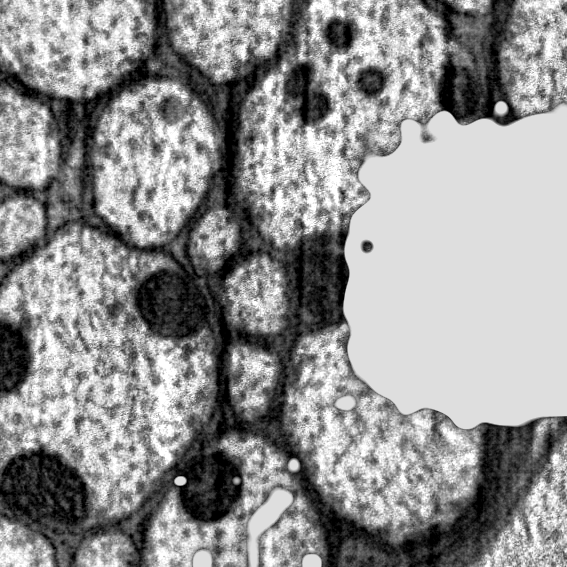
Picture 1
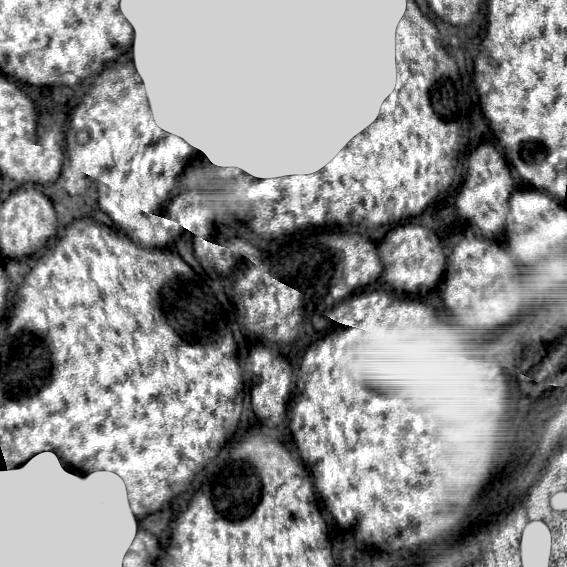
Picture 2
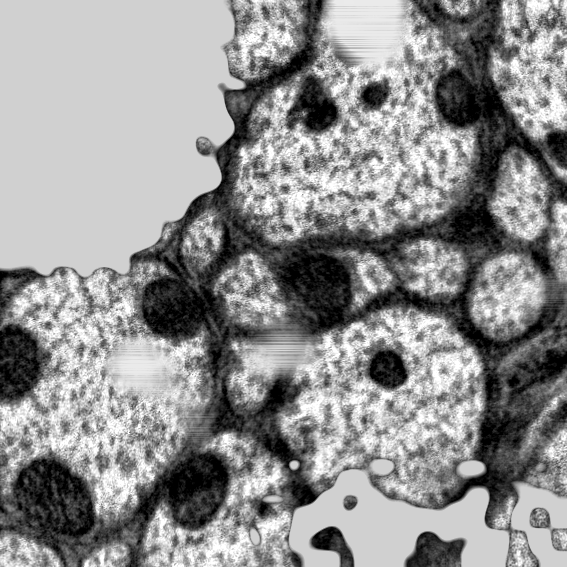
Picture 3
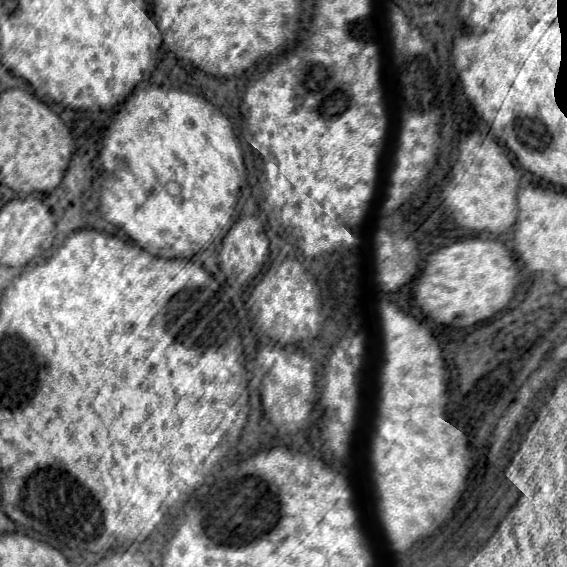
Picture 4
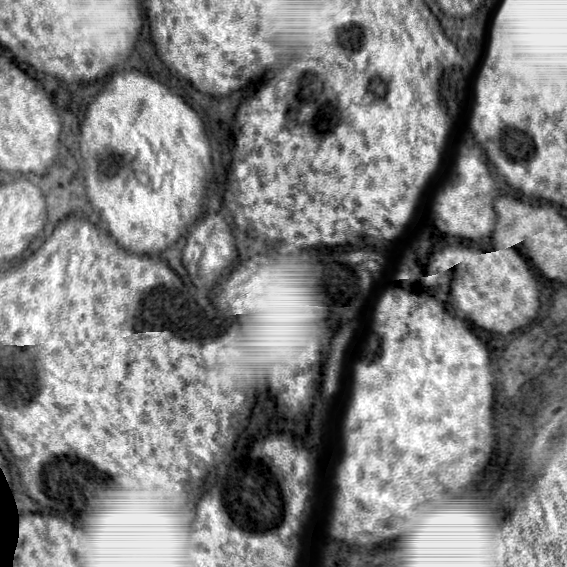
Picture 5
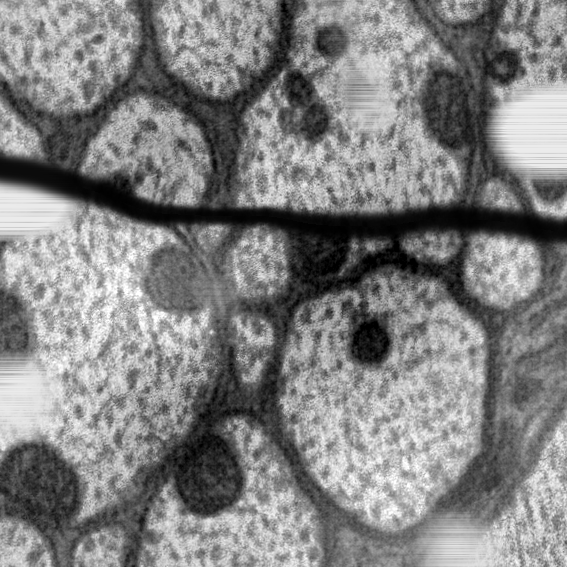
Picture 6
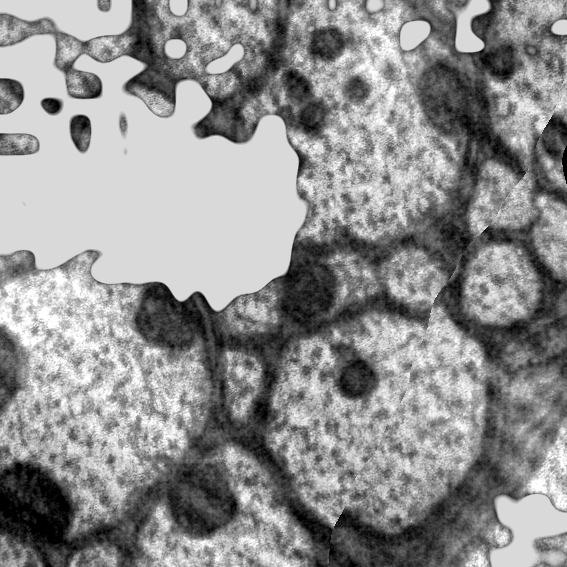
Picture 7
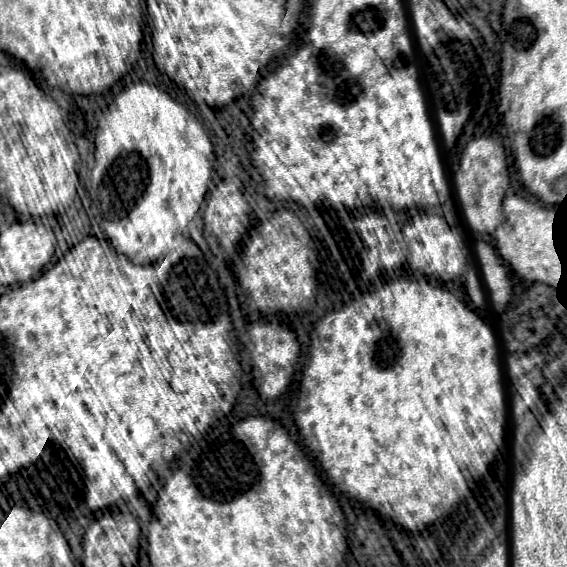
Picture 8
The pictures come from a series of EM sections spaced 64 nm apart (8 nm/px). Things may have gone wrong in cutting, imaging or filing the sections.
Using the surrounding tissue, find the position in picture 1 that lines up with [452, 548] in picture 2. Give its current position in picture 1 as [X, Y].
[451, 546]

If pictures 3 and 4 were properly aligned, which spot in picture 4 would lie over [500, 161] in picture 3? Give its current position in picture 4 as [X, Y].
[461, 149]

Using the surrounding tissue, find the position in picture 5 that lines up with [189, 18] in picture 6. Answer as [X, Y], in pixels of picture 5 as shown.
[180, 11]

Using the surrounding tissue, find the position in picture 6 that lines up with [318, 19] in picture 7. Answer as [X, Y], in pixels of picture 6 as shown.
[322, 16]

